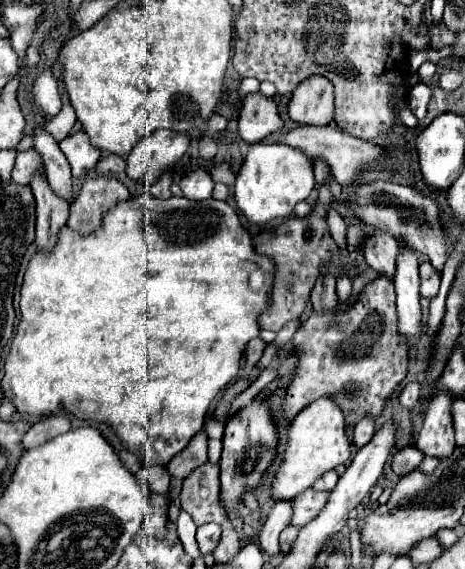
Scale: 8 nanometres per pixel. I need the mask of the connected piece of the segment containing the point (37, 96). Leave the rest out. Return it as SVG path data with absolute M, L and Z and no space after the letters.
M49 69L41 71L41 75L35 79L35 83L31 87L31 99L33 99L35 107L39 107L45 115L55 117L59 113L61 99L57 93L57 83L51 77Z

